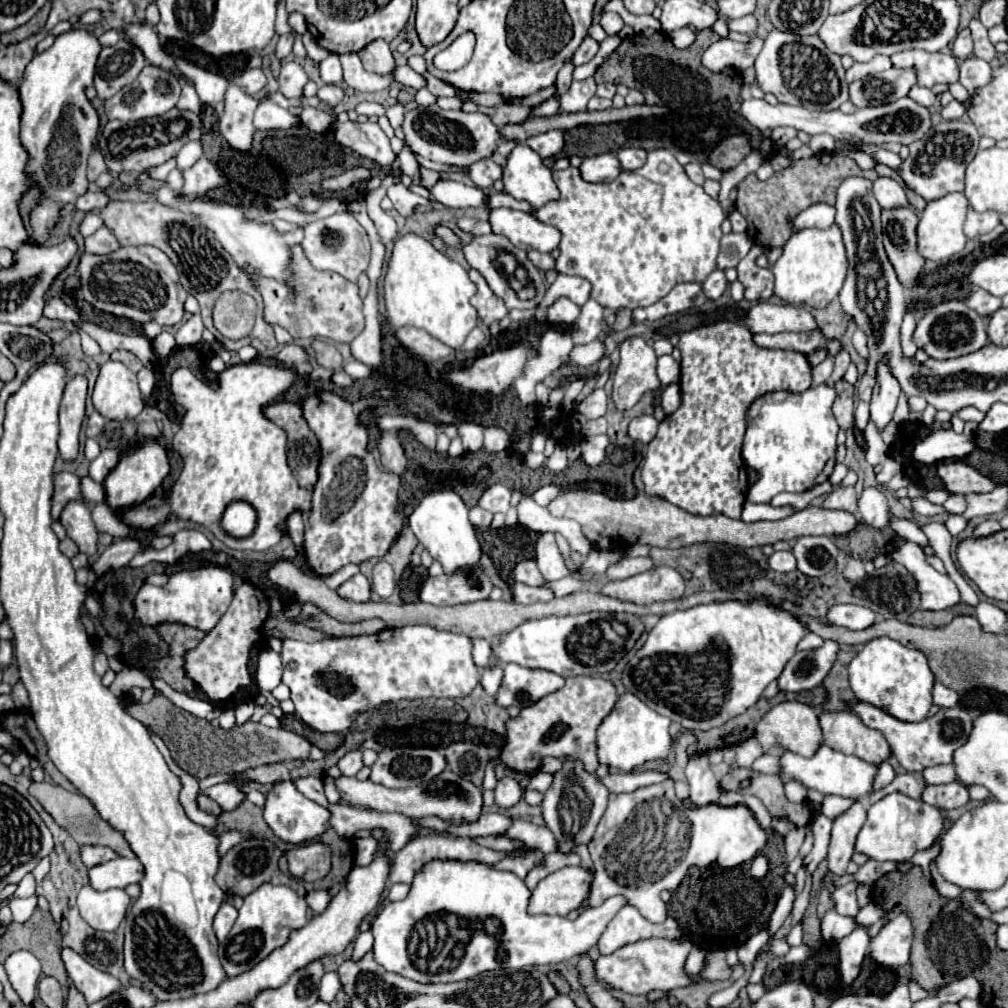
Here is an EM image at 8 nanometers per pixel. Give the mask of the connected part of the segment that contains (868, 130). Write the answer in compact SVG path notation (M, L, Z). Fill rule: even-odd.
M903 97L891 105L879 105L879 107L867 107L867 109L857 109L853 115L845 115L839 109L837 111L809 111L803 107L793 107L793 105L769 105L763 99L747 99L741 105L741 115L759 131L765 129L775 129L775 127L795 127L803 129L809 135L817 133L831 133L835 139L849 139L849 141L861 141L861 143L887 143L895 141L901 145L909 145L917 139L921 139L927 129L931 129L931 113L927 107L917 105L913 99Z

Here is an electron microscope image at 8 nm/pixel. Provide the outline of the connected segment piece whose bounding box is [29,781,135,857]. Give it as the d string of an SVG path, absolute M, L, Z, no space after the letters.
M45 781L43 783L31 783L29 793L43 805L43 809L47 813L51 813L51 817L59 825L63 825L63 829L67 829L71 833L71 837L75 837L75 841L79 845L105 845L105 847L115 849L115 853L119 853L121 857L135 857L135 853L131 851L123 833L113 829L105 819L101 819L101 815L97 813L97 809L93 807L93 803L85 795L71 793L71 791L55 785L55 783L45 783Z

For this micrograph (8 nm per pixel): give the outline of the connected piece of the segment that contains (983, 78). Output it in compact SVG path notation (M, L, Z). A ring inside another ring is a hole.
M969 57L959 63L959 69L961 69L959 81L967 91L975 91L991 81L991 65L983 59Z

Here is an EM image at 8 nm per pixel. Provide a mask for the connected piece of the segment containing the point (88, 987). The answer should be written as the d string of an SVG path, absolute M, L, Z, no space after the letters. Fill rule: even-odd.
M63 949L63 961L71 977L71 983L85 995L89 1003L101 1001L121 989L121 983L117 977L95 969L83 957L79 957L73 949Z

